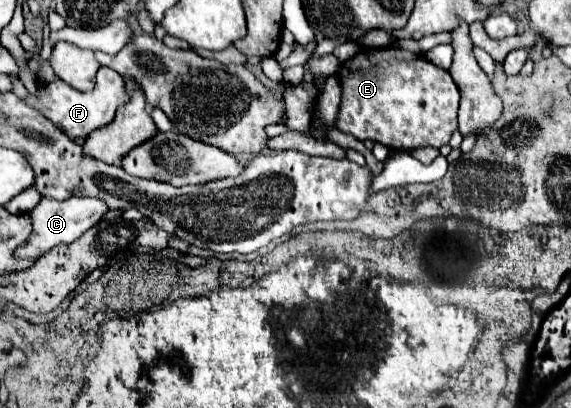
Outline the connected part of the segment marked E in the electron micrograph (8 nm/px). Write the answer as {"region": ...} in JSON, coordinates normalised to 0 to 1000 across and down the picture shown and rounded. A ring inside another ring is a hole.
{"region":[[[632,120],[590,179],[601,213],[590,316],[618,336],[671,350],[688,370],[783,355],[800,316],[804,218],[786,174],[706,120]],[[702,346],[716,346],[702,355]]]}

